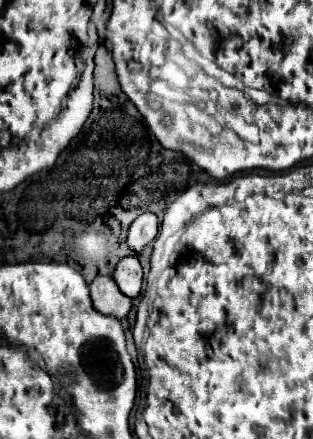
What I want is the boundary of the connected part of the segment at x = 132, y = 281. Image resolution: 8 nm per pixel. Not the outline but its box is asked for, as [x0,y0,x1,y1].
[113,256,143,298]

